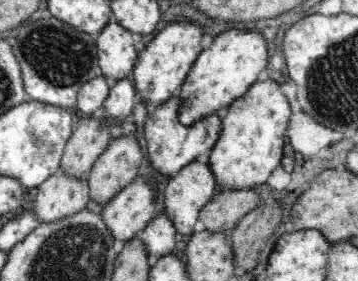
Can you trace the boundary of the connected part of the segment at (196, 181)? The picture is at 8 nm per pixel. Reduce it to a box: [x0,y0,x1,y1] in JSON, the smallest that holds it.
[164,159,216,236]

